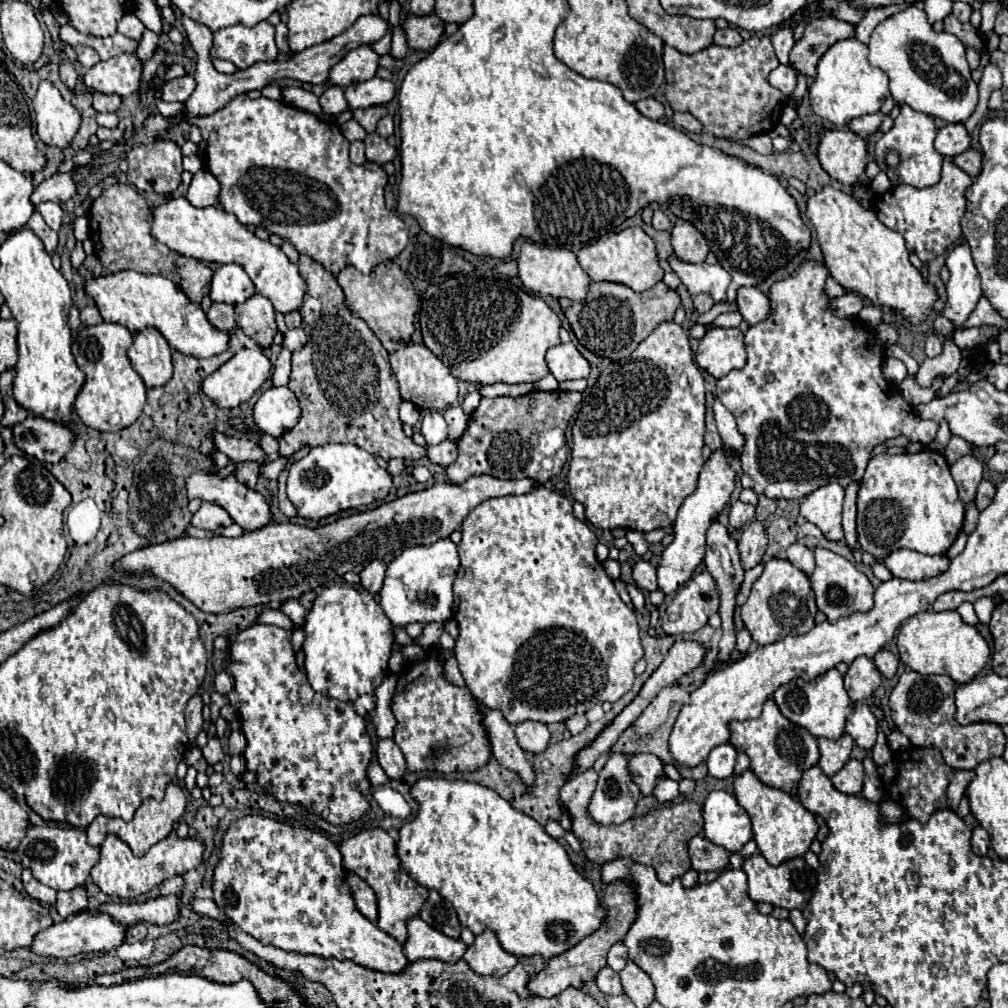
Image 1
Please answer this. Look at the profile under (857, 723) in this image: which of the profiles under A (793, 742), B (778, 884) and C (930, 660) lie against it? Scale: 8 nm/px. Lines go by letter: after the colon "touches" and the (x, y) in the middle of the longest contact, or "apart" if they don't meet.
A: apart
B: apart
C: apart

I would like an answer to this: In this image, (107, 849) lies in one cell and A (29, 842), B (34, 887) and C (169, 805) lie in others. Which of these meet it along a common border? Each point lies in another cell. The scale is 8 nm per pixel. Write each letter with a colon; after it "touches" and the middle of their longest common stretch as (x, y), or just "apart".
A: touches (97, 862)
B: apart
C: touches (130, 847)

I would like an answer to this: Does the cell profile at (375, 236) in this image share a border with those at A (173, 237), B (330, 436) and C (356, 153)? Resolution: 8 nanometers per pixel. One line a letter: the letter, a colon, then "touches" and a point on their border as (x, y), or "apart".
A: touches (233, 213)
B: touches (318, 262)
C: touches (350, 157)

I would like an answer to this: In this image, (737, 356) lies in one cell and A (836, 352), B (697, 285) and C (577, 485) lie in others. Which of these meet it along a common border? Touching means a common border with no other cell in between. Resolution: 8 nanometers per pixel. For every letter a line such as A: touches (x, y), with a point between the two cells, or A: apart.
A: touches (737, 368)
B: apart
C: touches (697, 364)

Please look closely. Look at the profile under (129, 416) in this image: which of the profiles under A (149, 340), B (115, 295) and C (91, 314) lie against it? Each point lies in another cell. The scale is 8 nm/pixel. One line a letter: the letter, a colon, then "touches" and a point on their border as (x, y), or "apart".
A: touches (132, 365)
B: touches (120, 324)
C: touches (92, 325)

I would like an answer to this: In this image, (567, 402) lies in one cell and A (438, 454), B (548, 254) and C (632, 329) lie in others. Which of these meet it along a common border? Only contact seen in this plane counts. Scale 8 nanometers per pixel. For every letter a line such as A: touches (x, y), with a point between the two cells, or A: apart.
A: touches (457, 455)
B: apart
C: apart

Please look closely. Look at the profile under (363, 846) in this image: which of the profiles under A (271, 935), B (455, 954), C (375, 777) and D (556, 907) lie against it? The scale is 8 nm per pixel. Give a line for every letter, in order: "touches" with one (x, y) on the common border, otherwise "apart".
A: touches (388, 933)
B: touches (407, 928)
C: apart
D: touches (404, 867)

